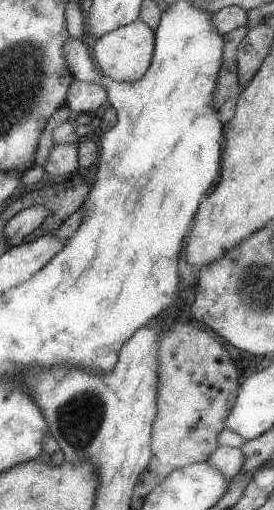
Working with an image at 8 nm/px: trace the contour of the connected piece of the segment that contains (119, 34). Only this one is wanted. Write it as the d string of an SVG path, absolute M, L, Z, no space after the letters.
M139 18L90 42L92 61L99 73L117 83L131 83L141 78L154 55L154 30Z

